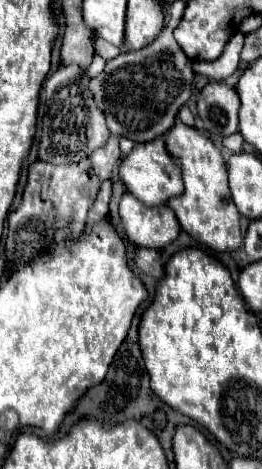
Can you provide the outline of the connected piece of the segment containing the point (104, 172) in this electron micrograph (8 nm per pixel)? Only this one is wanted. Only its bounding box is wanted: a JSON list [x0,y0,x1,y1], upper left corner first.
[90,136,120,184]

